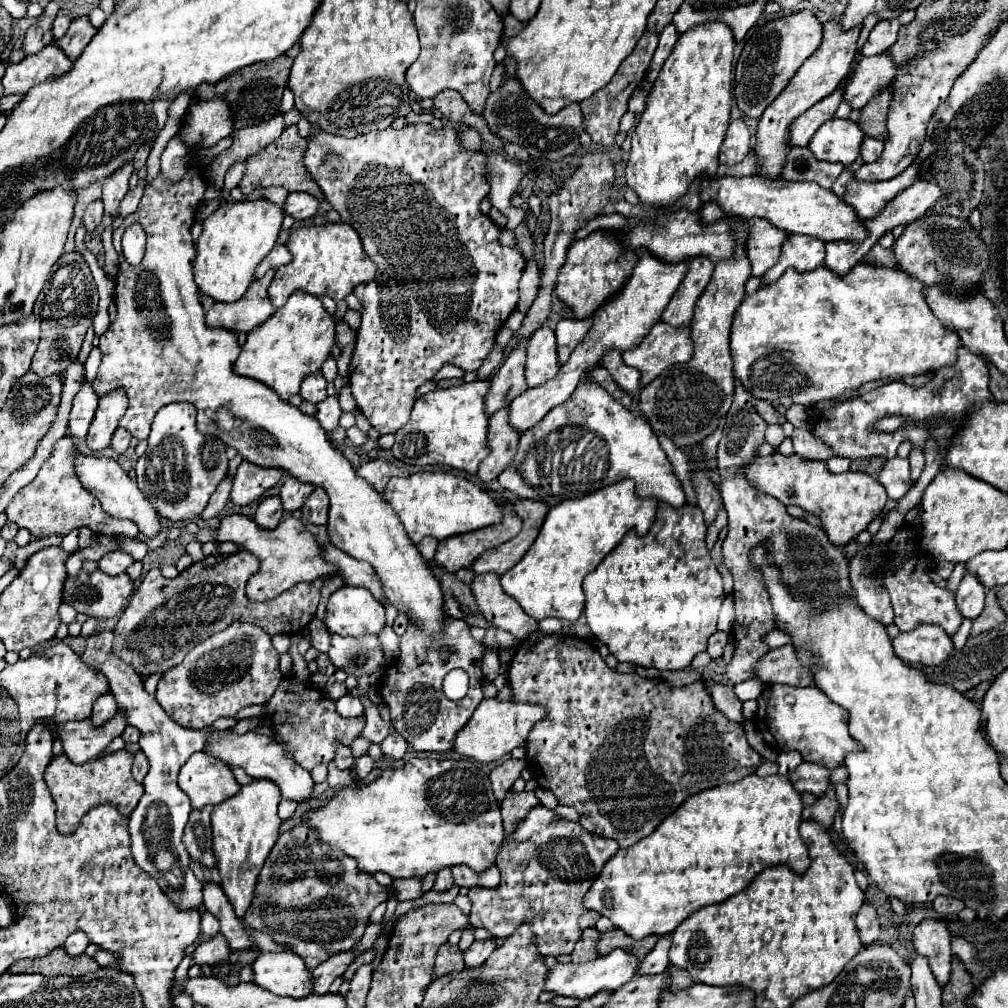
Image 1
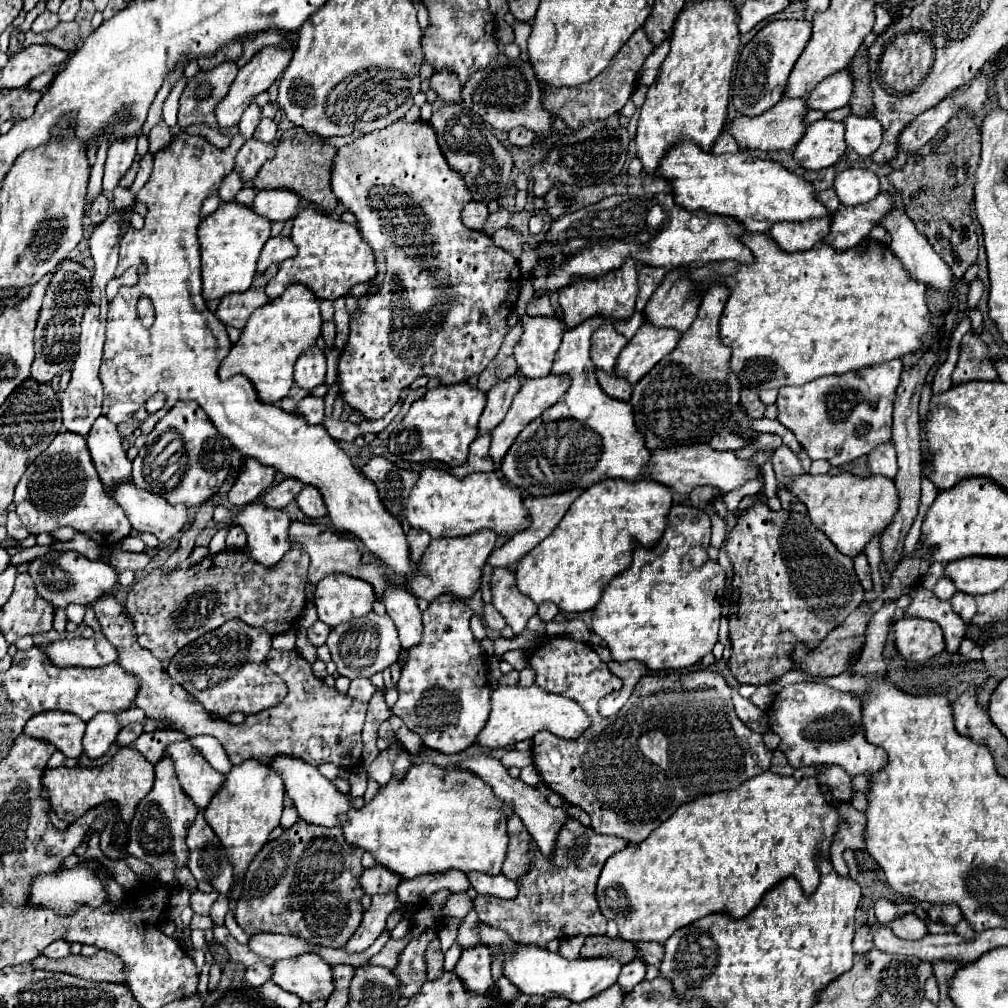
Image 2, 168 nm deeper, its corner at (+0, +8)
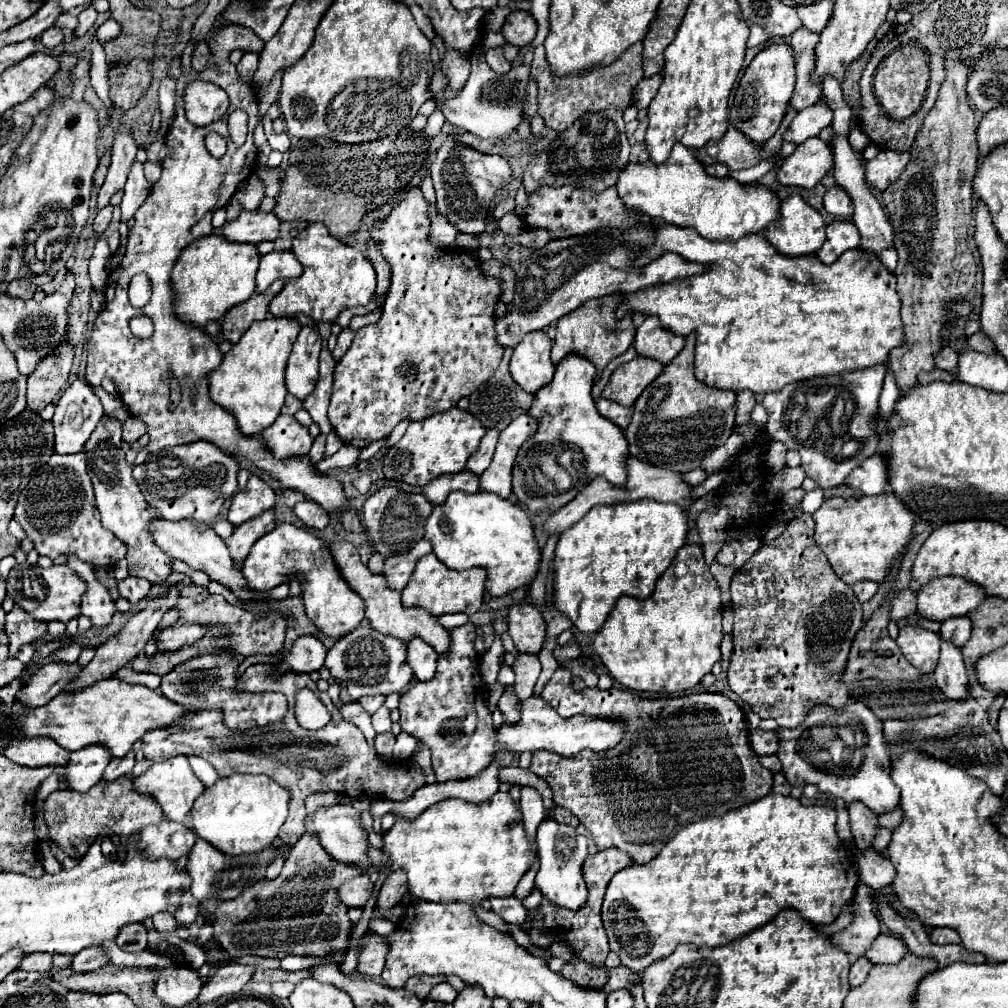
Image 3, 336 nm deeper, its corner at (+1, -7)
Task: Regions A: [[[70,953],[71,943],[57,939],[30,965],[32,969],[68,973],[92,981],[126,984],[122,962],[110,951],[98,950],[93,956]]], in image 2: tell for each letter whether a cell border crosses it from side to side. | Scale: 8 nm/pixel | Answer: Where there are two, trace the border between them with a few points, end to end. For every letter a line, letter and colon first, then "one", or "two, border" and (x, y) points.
A: two, border (43, 954), (51, 958), (61, 958), (69, 954)

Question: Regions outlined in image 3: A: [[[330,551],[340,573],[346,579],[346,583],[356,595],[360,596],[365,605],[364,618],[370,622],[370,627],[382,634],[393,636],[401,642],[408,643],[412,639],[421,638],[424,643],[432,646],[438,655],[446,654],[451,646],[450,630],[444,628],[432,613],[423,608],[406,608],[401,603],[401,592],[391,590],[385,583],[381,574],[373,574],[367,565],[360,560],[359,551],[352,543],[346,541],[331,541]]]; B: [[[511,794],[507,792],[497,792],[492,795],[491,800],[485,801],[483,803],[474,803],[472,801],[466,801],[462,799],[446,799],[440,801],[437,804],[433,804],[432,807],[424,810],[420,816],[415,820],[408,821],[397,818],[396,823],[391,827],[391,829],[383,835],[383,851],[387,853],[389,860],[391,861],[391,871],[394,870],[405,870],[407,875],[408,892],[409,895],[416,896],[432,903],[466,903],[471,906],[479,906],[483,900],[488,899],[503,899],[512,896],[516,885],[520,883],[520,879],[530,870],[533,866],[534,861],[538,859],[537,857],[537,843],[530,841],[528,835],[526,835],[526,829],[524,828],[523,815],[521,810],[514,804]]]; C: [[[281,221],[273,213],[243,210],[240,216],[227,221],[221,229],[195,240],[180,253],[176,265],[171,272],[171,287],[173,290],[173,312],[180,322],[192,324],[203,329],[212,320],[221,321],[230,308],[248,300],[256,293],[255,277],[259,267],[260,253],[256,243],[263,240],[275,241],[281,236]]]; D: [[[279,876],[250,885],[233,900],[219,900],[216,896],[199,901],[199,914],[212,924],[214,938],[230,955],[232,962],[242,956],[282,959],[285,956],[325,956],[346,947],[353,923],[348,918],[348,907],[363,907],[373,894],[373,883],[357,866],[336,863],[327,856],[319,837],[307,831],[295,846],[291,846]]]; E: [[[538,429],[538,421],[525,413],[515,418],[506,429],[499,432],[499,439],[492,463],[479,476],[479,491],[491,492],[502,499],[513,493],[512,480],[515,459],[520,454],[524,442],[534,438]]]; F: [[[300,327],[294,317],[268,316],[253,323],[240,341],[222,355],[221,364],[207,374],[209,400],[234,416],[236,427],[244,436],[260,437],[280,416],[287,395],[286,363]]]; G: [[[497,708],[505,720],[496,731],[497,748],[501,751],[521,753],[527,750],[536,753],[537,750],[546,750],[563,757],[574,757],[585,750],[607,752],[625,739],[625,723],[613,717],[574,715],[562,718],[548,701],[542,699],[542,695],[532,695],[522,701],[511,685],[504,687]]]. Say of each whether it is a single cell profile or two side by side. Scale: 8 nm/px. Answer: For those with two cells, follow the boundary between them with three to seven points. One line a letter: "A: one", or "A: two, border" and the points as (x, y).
A: one
B: one
C: two, border (217, 231), (229, 242), (247, 242), (255, 245)
D: two, border (360, 874), (349, 877), (336, 889), (338, 898), (347, 907)
E: one
F: one
G: two, border (522, 701), (520, 703), (518, 721), (514, 724), (505, 723)

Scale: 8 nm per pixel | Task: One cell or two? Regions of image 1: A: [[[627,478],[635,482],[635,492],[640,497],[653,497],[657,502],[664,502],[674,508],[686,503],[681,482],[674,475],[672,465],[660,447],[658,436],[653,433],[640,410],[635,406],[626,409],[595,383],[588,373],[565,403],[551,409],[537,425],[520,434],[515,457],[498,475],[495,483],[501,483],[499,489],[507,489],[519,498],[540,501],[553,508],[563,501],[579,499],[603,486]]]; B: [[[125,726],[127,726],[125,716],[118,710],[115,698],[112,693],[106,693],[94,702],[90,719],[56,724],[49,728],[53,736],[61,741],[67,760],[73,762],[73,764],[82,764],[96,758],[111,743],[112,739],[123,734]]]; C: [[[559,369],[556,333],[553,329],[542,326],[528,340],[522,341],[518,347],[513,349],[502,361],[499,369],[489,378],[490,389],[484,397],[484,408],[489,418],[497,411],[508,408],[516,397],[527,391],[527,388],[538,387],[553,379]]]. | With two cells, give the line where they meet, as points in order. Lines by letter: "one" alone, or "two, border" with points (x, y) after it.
A: one
B: two, border (119, 711), (98, 727), (90, 719)
C: two, border (528, 340), (525, 346), (524, 362), (524, 376), (528, 387)

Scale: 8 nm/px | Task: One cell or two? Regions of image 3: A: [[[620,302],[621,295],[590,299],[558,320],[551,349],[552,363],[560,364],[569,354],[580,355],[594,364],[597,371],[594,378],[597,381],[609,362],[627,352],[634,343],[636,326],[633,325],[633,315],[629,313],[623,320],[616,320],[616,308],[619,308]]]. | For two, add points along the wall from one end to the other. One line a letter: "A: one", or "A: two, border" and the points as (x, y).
A: one

